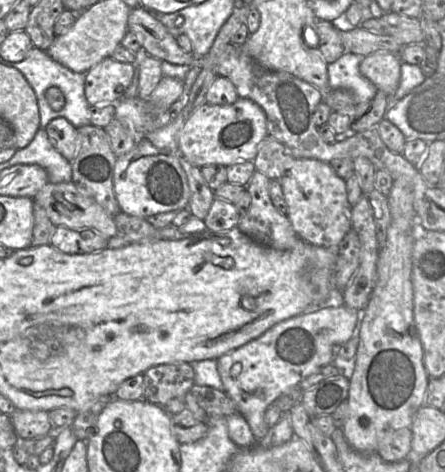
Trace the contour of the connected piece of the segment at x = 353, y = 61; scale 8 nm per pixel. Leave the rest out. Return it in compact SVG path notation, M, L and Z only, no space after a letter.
M345 52L335 62L328 64L328 86L333 89L350 90L356 104L371 101L378 89L375 85L364 77L359 69L360 63L365 56Z

